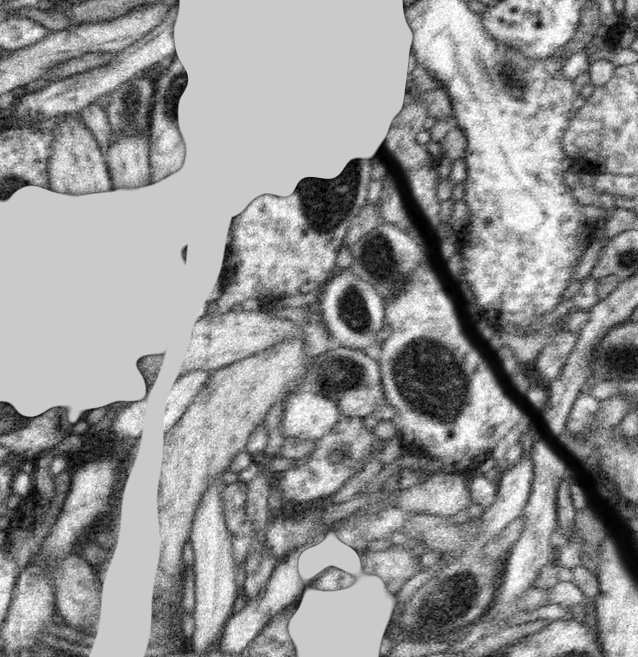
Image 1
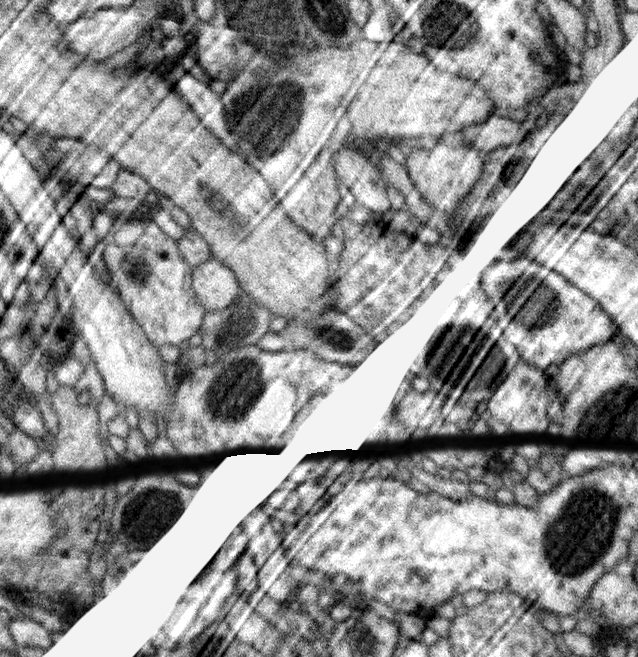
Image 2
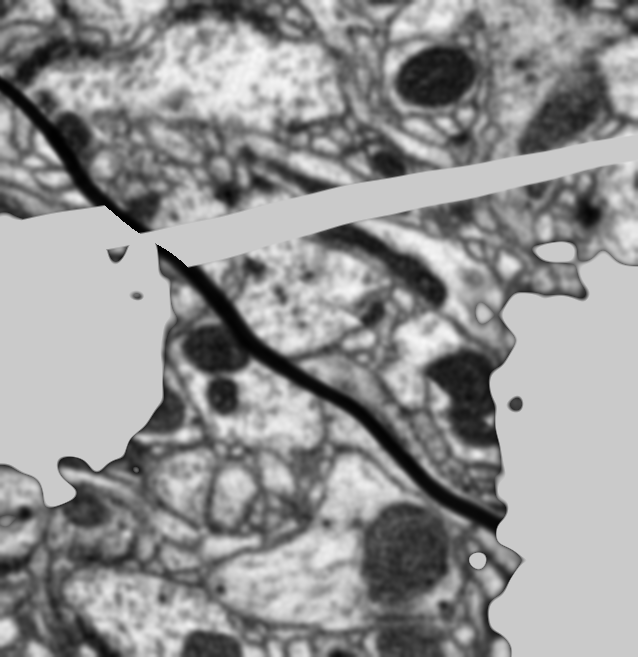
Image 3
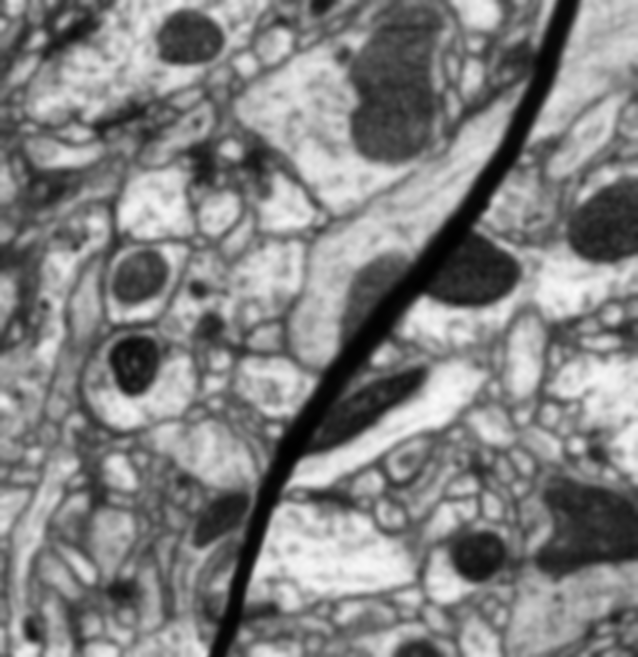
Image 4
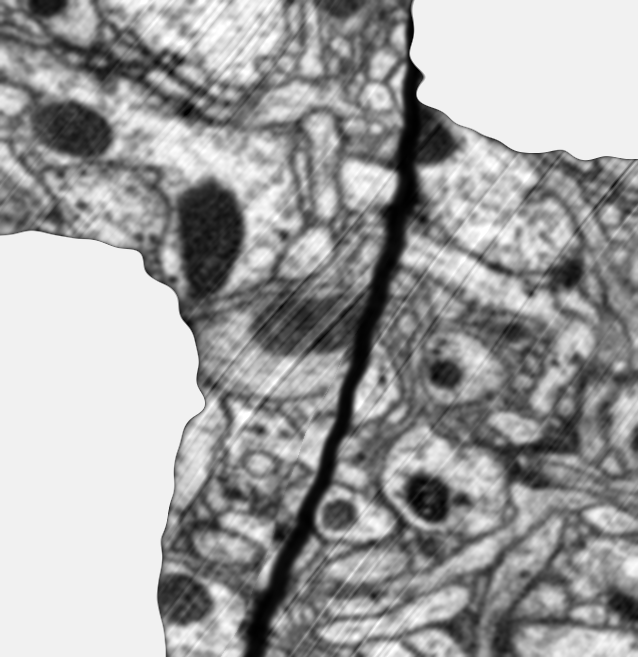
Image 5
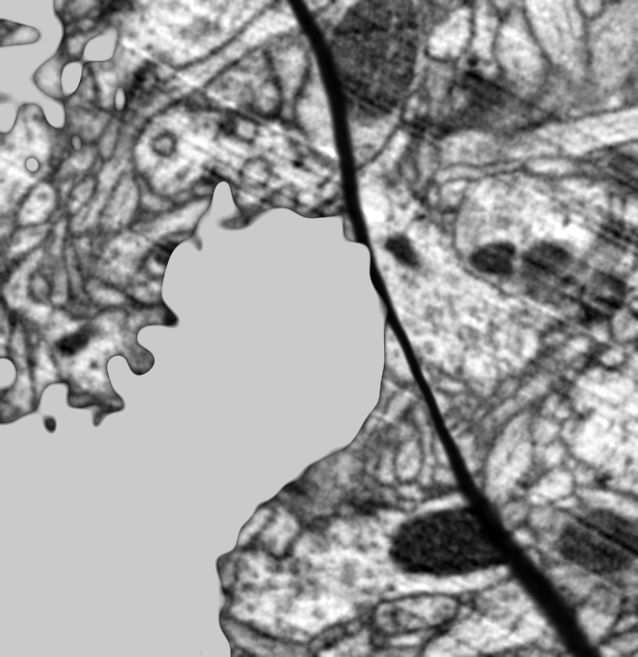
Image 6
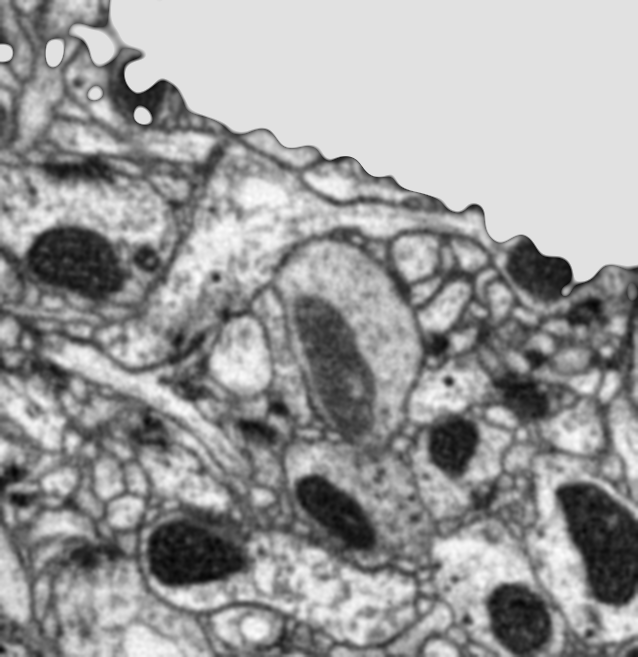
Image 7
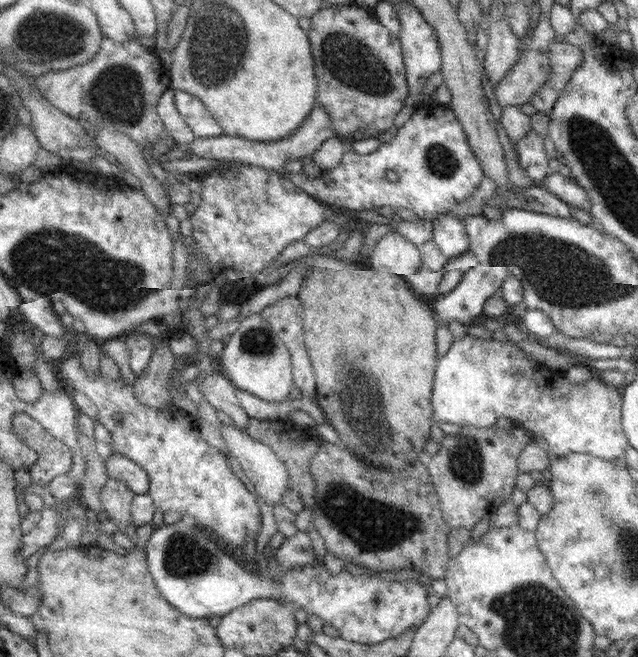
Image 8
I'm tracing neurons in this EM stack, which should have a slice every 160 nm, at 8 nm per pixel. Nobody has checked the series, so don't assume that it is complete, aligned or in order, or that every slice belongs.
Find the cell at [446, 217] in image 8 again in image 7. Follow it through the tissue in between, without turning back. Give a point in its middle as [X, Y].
[470, 258]

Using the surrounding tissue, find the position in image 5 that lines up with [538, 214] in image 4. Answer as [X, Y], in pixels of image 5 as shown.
[109, 189]

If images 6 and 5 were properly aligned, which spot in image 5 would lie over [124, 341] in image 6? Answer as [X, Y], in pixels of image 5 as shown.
[429, 490]

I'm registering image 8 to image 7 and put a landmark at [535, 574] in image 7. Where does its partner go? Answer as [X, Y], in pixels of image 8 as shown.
[549, 574]

